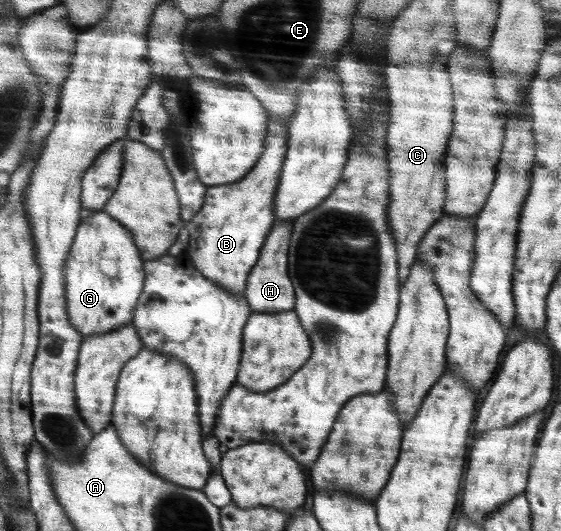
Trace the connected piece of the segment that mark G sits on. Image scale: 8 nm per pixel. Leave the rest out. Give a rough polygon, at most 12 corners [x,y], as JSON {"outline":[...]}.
{"outline":[[104,211],[68,260],[71,321],[84,338],[131,322],[146,261]]}

